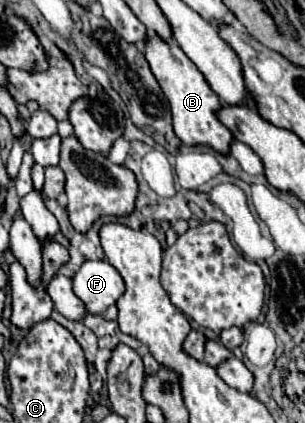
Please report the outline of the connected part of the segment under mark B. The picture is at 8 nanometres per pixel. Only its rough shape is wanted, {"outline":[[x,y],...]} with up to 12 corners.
{"outline":[[156,32],[144,56],[176,136],[228,154],[232,132],[198,68]]}

